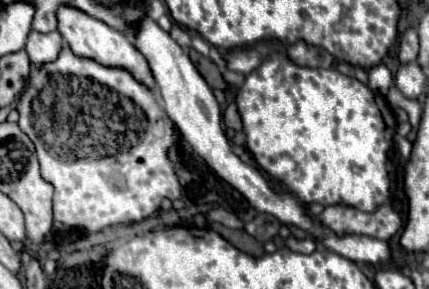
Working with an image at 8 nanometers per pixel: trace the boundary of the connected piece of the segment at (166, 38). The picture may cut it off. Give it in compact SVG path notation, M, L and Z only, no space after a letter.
M143 18L139 28L137 28L137 36L133 38L133 44L147 58L147 62L151 66L151 72L155 76L157 88L161 92L161 98L165 102L165 112L177 124L181 136L193 146L193 150L225 182L229 182L235 190L239 190L259 212L273 214L283 224L293 224L293 226L299 226L299 228L307 230L309 234L319 238L325 248L329 248L331 252L335 252L335 254L339 254L343 258L349 258L353 262L359 262L359 264L377 264L377 262L385 262L385 260L391 258L391 250L389 250L387 242L383 242L383 240L367 238L367 236L355 236L355 234L353 236L335 236L331 230L327 230L321 224L317 224L315 220L311 220L307 216L307 212L305 212L305 206L293 194L277 196L269 188L267 180L263 178L263 174L255 166L243 164L231 152L229 140L227 140L227 136L225 136L225 132L221 128L221 110L219 110L219 104L217 104L211 88L207 86L203 76L193 66L193 62L189 60L187 52L163 28L159 28L159 24L155 24L151 18Z

